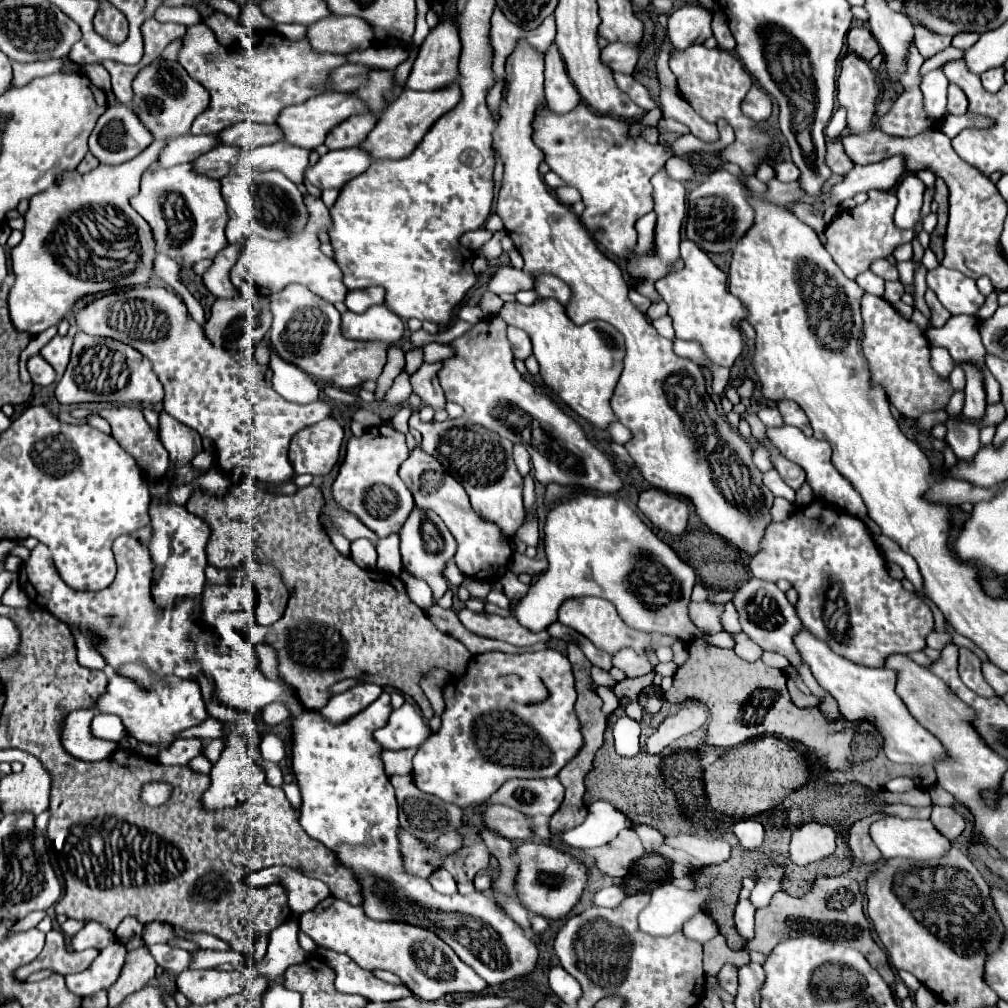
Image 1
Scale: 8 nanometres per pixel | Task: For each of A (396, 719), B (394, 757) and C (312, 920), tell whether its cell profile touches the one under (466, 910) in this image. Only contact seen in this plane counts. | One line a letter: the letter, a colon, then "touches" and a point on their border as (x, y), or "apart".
A: touches (379, 728)
B: touches (383, 765)
C: touches (434, 934)

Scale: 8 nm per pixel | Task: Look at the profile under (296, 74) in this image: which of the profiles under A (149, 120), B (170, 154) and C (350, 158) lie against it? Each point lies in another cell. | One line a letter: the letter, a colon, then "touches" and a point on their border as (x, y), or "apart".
A: touches (201, 85)
B: touches (202, 134)
C: apart

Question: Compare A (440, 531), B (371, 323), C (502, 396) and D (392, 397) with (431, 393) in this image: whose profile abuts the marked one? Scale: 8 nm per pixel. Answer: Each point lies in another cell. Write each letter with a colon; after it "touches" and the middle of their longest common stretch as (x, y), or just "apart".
A: apart
B: apart
C: touches (440, 383)
D: touches (410, 384)

